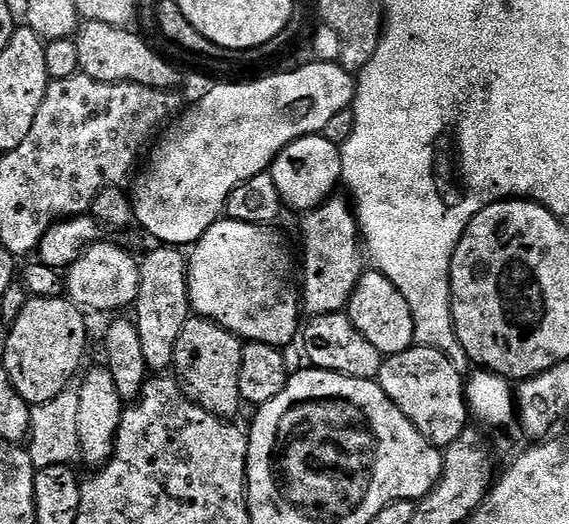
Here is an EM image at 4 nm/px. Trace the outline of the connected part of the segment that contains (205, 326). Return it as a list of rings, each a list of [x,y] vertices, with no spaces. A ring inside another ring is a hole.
[[[190,317],[183,325],[183,333],[175,341],[173,367],[176,378],[186,395],[204,411],[226,421],[234,418],[243,400],[239,393],[239,365],[243,361],[242,340],[210,319]]]

